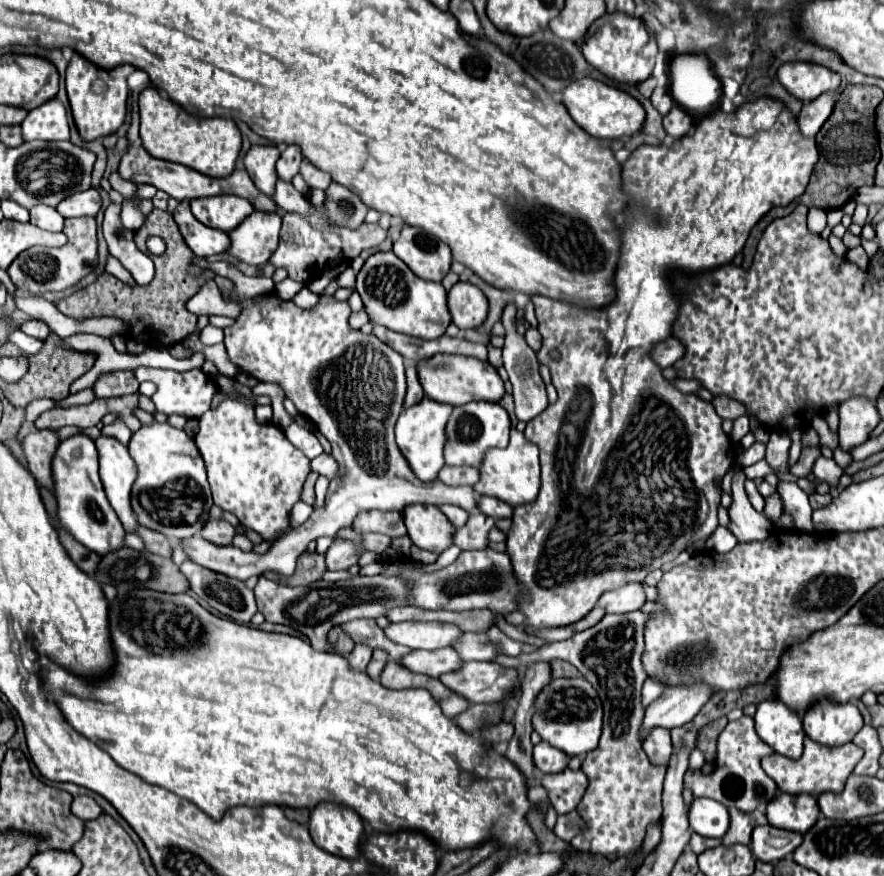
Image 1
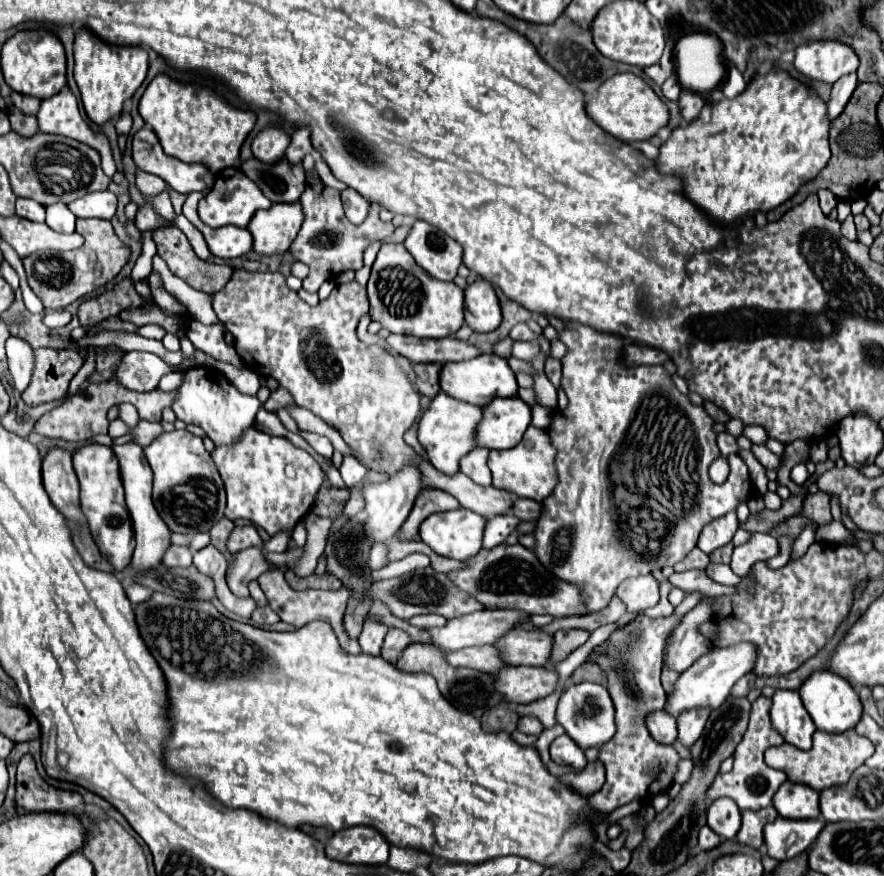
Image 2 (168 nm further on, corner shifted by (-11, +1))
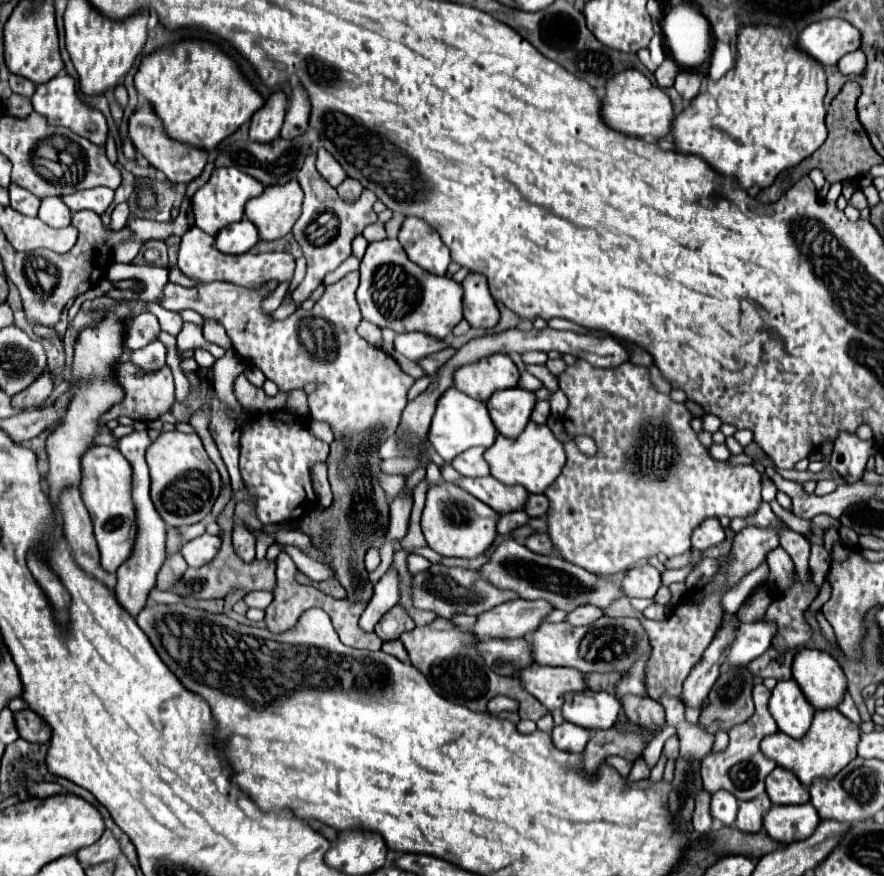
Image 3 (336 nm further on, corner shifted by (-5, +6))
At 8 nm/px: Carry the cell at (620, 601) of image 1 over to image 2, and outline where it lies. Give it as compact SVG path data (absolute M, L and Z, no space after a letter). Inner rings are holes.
M637 576L619 584L615 596L627 606L627 612L641 612L659 602L659 584L653 576Z

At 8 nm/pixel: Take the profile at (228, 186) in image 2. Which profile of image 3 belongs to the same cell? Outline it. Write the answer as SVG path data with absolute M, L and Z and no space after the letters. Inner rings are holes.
M219 167L211 173L209 181L191 197L193 201L193 213L195 213L195 225L199 229L203 229L209 235L217 235L221 229L225 229L231 223L241 221L243 211L245 211L245 203L255 197L261 195L263 185L257 183L257 179L245 175L243 171L237 171L237 167Z

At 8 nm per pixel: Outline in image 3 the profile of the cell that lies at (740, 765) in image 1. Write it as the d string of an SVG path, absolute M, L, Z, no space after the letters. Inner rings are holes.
M761 683L761 685L755 685L753 689L753 699L755 699L755 713L741 725L737 727L731 727L727 731L729 735L729 745L721 751L721 753L711 753L703 759L703 765L701 765L701 775L703 775L703 785L709 793L715 793L719 789L725 789L729 793L733 793L739 801L749 801L749 799L755 799L757 795L765 793L765 777L777 767L777 763L769 757L765 757L759 749L759 743L765 735L771 735L777 731L777 725L775 725L775 719L771 717L769 713L769 697L771 697L771 691Z

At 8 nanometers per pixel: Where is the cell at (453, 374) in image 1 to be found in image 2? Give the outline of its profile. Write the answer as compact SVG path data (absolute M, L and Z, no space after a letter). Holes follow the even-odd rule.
M481 354L473 360L465 360L465 362L447 362L441 368L439 374L439 384L441 390L457 400L475 404L475 406L485 406L489 404L493 398L501 396L501 398L511 398L517 394L517 380L513 370L509 368L507 360L497 356L497 354Z

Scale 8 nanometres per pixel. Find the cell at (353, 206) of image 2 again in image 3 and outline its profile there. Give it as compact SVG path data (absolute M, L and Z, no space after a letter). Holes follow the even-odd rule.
M347 177L347 179L337 187L339 197L341 197L341 199L345 199L345 201L349 201L349 203L357 201L357 197L361 195L361 191L363 191L361 183L359 183L357 179L351 179L351 177Z

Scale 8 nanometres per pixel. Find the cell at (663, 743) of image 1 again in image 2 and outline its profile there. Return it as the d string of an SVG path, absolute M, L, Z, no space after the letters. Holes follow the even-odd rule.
M665 710L653 712L647 716L647 728L655 742L659 744L673 744L677 740L677 724Z

